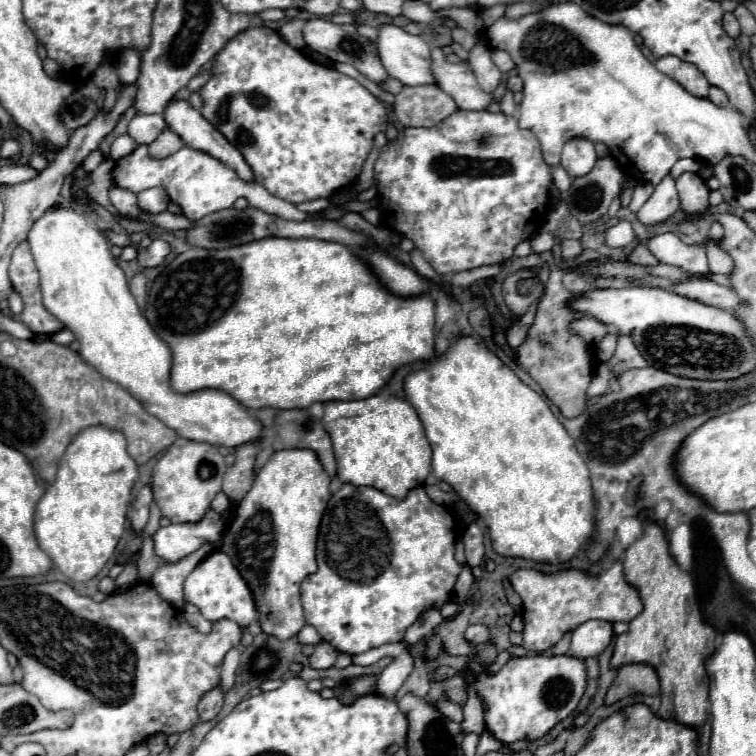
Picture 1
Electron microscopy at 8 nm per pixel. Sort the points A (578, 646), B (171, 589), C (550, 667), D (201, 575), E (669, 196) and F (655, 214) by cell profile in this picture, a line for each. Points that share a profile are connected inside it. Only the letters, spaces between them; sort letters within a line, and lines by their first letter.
A
B
C
D
E F

